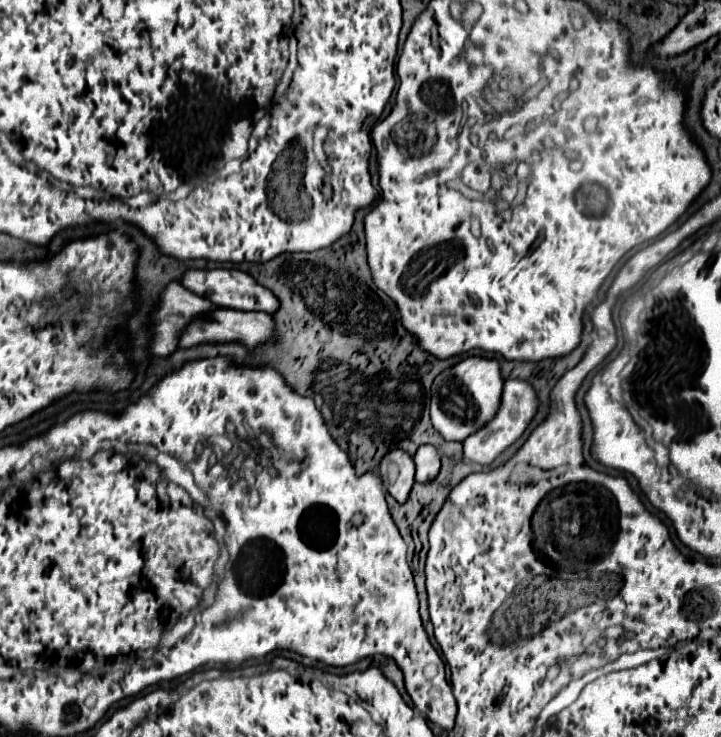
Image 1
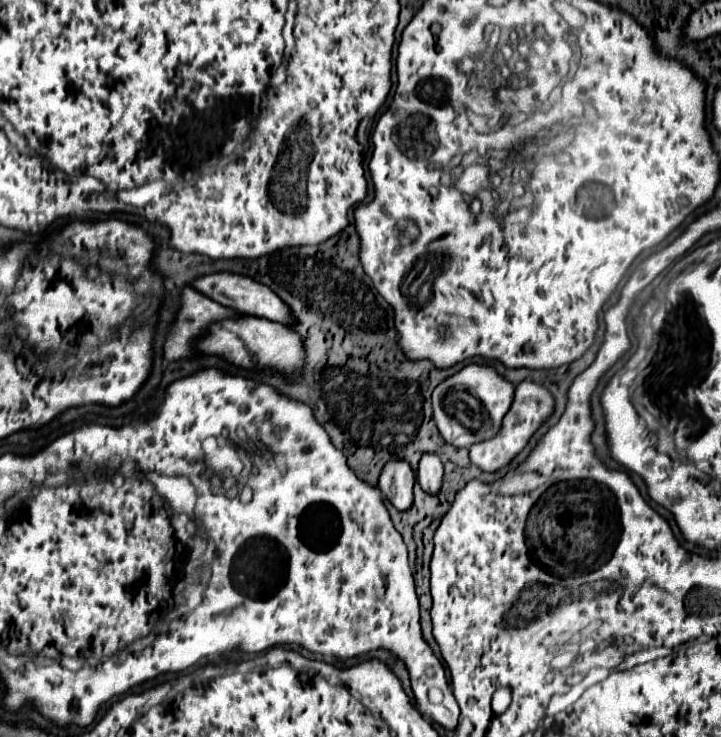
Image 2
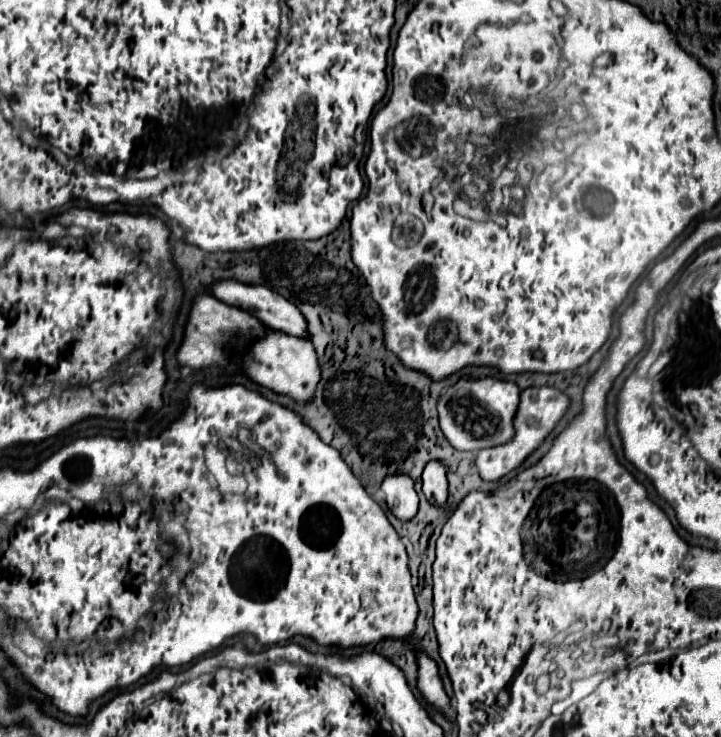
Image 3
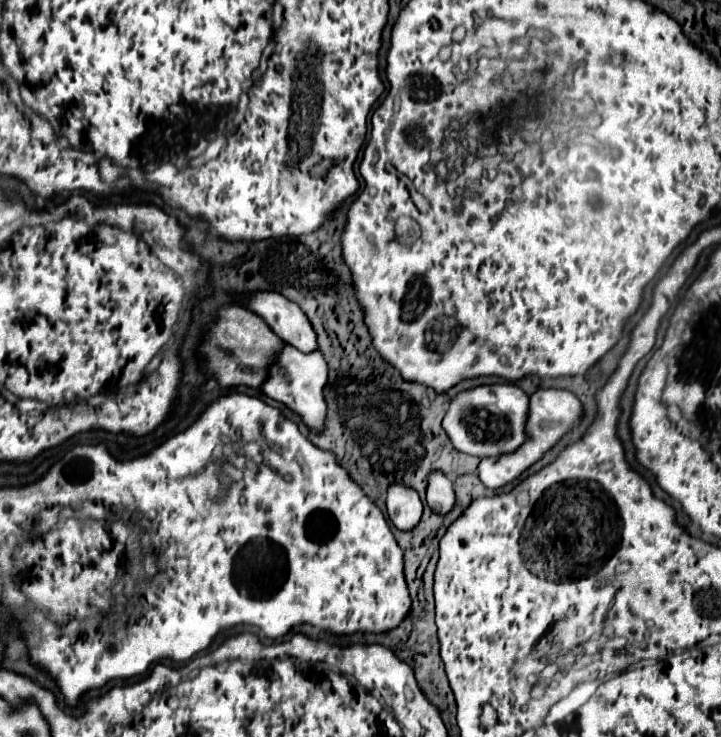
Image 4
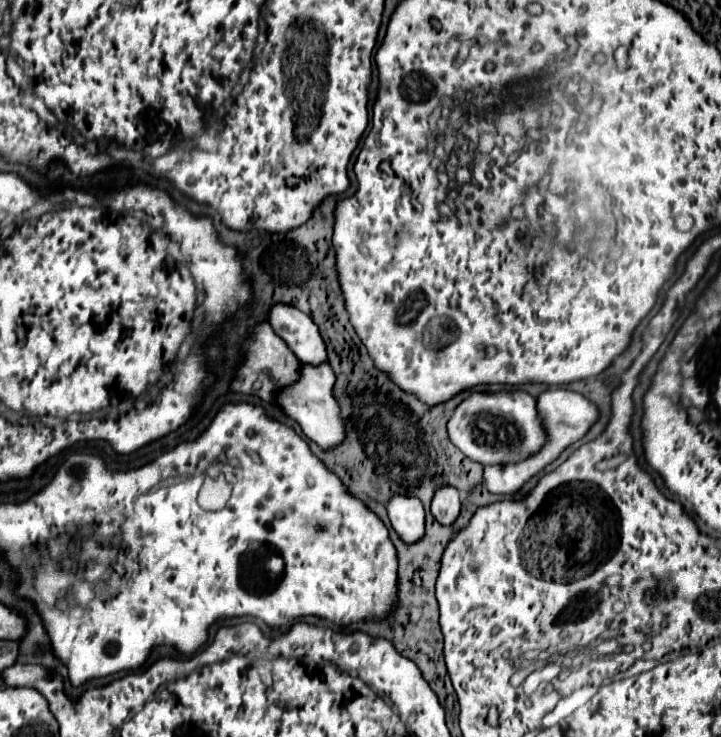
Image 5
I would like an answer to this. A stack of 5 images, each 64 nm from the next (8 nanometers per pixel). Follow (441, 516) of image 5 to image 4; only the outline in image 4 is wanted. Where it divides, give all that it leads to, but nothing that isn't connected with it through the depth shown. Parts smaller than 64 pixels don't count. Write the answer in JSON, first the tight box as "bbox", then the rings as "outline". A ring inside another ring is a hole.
{"bbox":[426,472,454,514],"outline":[[[432,472],[432,476],[428,476],[426,500],[428,500],[428,506],[438,514],[448,514],[452,510],[454,488],[452,488],[452,482],[442,472]]]}

